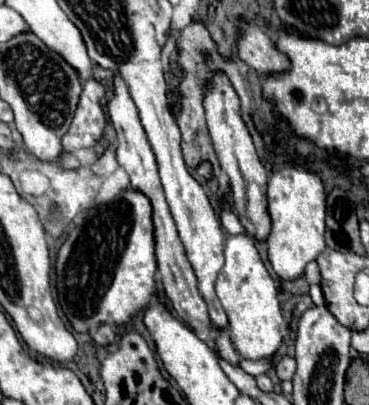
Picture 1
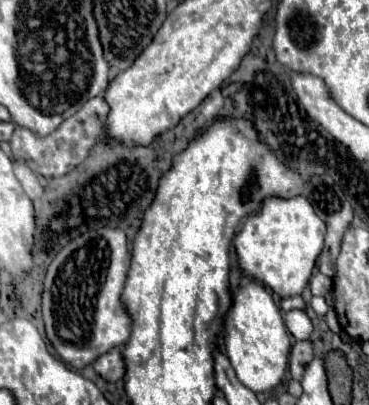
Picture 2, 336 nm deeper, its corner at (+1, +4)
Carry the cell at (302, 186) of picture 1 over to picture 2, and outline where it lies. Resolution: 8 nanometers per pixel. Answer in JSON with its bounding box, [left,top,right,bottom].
[233,197,325,297]

